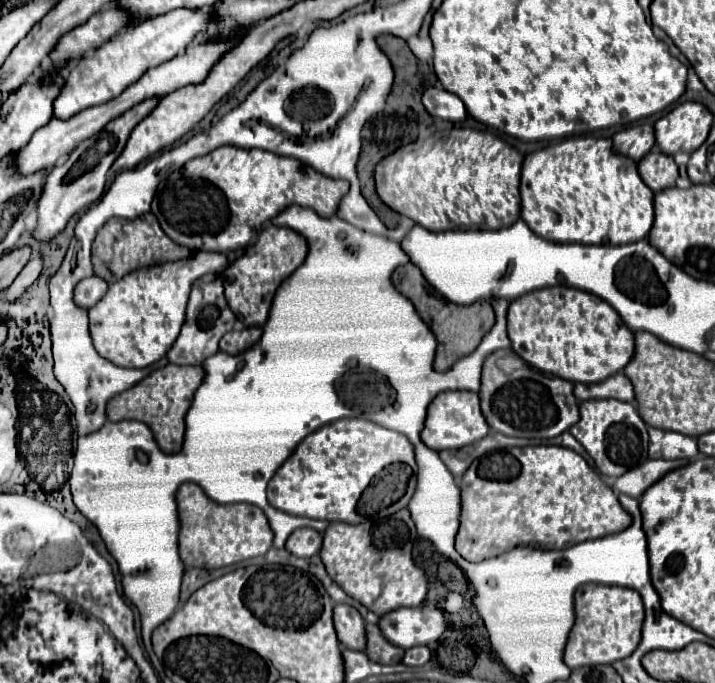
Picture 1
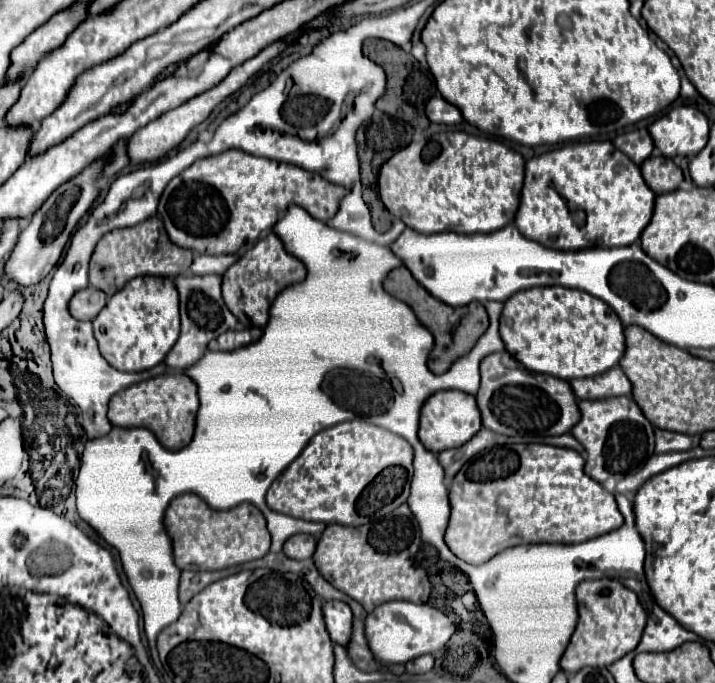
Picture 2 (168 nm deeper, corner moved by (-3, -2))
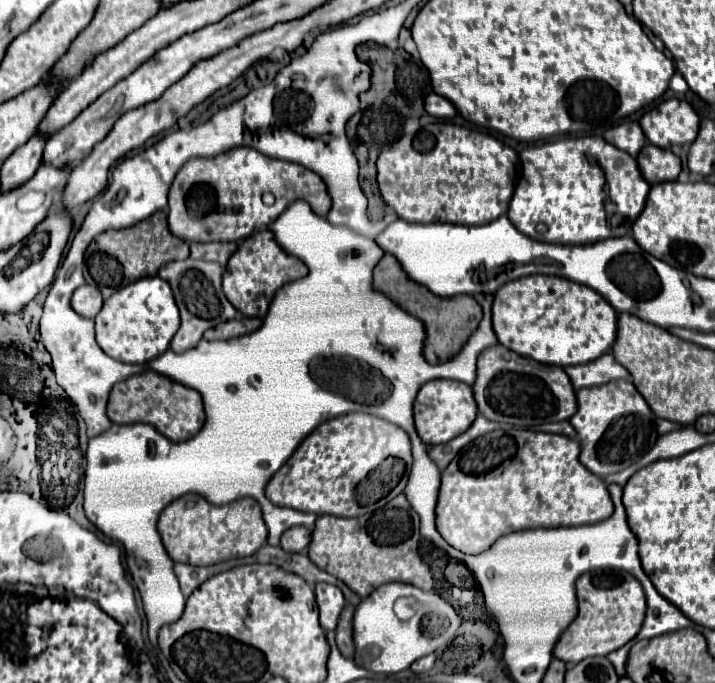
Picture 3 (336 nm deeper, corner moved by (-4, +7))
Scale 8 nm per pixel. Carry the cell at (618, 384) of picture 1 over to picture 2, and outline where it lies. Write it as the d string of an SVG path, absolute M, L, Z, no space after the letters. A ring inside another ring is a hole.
M614 367L598 377L590 379L574 379L570 381L578 401L582 399L606 399L606 397L618 397L618 395L632 395L632 383L624 375L620 367Z

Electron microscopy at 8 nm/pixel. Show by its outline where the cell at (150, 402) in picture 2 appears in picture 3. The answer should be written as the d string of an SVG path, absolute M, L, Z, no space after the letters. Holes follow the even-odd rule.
M147 370L143 374L131 376L111 390L109 404L107 404L107 416L115 424L151 424L157 432L167 436L173 442L183 442L195 436L203 424L205 424L205 412L201 394L185 388L153 370Z

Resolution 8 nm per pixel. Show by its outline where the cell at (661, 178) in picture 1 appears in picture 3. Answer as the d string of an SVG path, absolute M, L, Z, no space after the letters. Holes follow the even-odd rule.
M645 144L637 156L639 170L643 178L653 186L667 180L677 180L681 172L681 160L671 150L657 148L653 144Z

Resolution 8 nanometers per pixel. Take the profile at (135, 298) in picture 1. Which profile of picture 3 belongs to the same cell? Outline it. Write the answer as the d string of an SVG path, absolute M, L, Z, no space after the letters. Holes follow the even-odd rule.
M159 276L141 278L123 290L117 290L109 300L105 300L101 312L95 316L97 344L105 354L127 364L145 364L161 356L175 332L179 330L179 310L173 292L165 280Z

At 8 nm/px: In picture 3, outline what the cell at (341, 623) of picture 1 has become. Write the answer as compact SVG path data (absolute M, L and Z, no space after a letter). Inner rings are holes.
M317 584L315 596L317 596L317 606L319 606L319 622L323 630L335 630L339 614L345 604L341 590L333 584Z

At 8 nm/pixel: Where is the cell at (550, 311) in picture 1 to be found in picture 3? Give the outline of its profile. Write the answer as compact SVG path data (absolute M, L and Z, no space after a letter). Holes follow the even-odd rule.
M545 274L503 284L493 300L493 332L505 348L541 364L587 364L611 350L617 334L617 312L595 290Z

